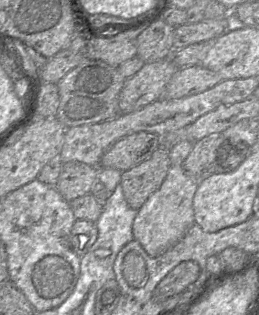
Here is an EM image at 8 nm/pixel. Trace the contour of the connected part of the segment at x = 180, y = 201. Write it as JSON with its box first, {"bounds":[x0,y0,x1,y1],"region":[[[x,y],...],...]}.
{"bounds":[132,165,199,257],"region":[[[171,165],[159,189],[138,209],[132,225],[133,238],[149,256],[157,257],[173,247],[195,224],[193,198],[198,184],[199,180],[186,174],[182,165]]]}

